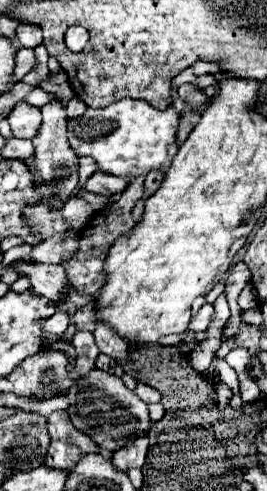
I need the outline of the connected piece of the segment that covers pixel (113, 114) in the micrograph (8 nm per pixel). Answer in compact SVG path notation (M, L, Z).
M121 99L119 103L111 103L105 109L87 109L83 117L71 119L67 125L67 137L79 157L93 157L99 169L105 173L137 177L147 175L149 171L161 171L165 175L179 151L177 127L179 113L175 107L159 111L143 101Z

